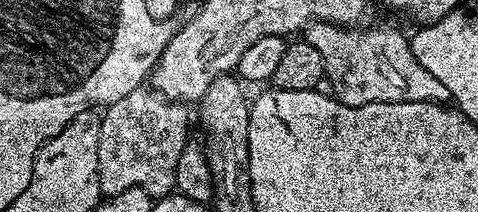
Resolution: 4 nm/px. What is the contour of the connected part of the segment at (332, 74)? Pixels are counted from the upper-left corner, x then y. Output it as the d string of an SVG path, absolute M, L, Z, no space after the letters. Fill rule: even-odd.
M313 22L306 29L306 39L310 46L314 46L322 54L322 62L324 63L324 75L328 76L331 82L334 82L334 97L340 103L346 106L354 106L361 108L370 102L426 102L433 101L437 104L447 105L452 100L450 90L446 90L446 86L442 86L442 82L438 82L438 78L434 78L434 74L430 74L430 70L422 67L422 62L418 62L418 58L414 58L414 50L407 35L403 36L396 28L368 28L369 26L357 26L354 28L341 28L338 24L326 24L323 22Z

